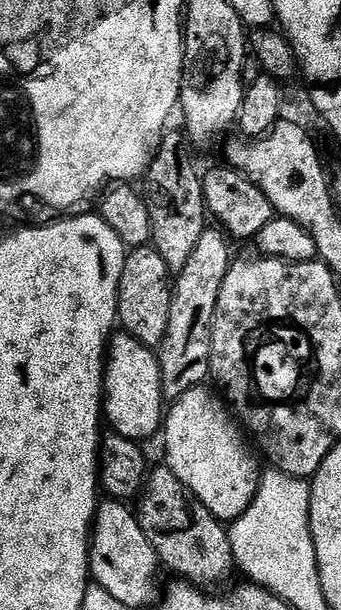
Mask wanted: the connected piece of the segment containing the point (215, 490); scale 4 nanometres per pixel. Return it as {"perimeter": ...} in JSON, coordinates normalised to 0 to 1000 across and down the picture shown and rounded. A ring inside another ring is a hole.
{"perimeter":[[[604,633],[569,634],[554,644],[543,644],[528,654],[499,662],[484,680],[484,713],[490,707],[484,759],[499,766],[501,774],[560,803],[560,810],[584,816],[589,828],[613,834],[613,841],[625,841],[639,851],[657,854],[686,854],[704,851],[718,834],[730,834],[730,828],[748,818],[748,810],[760,805],[765,764],[760,766],[757,756],[748,754],[751,741],[745,738],[736,741],[724,734],[724,726],[713,721],[716,708],[695,698],[657,656],[628,639],[619,639],[622,643],[607,639]]]}

